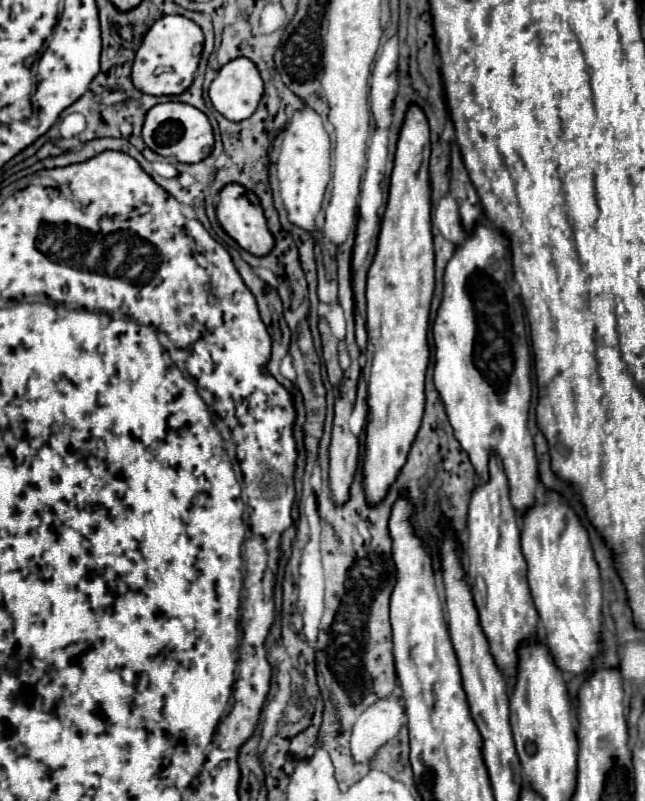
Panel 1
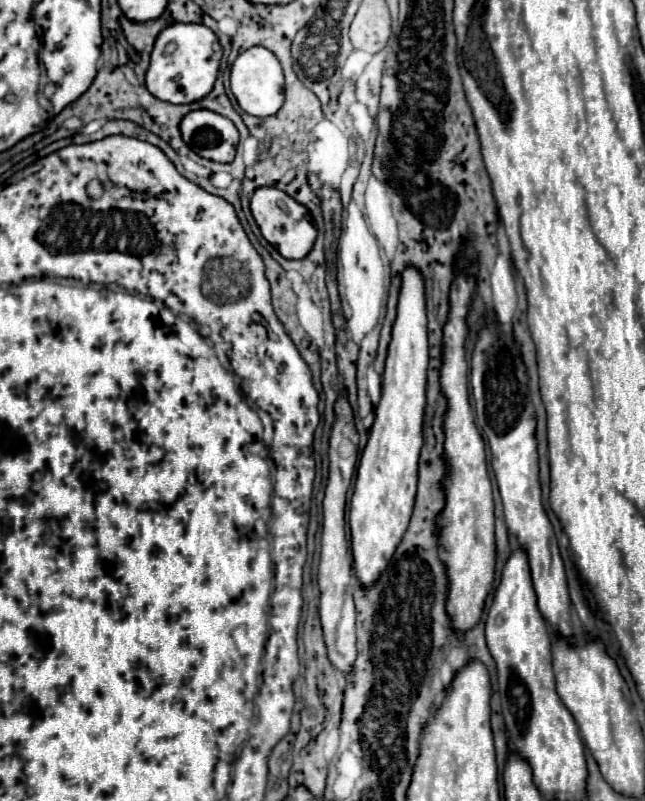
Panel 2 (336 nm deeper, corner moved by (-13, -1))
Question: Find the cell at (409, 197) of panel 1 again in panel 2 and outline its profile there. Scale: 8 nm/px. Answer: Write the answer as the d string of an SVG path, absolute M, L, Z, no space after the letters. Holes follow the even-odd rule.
M415 271L403 273L397 305L397 321L389 343L383 373L383 395L375 409L375 423L363 449L355 491L349 507L353 571L363 587L373 587L387 569L391 555L407 531L417 491L417 461L423 445L423 411L427 385L427 315L423 303L423 279Z

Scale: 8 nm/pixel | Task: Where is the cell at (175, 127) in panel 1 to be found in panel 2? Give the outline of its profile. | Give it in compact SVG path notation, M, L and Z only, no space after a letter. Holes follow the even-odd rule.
M199 109L191 111L181 123L183 141L201 157L231 163L239 143L239 131L231 119Z

